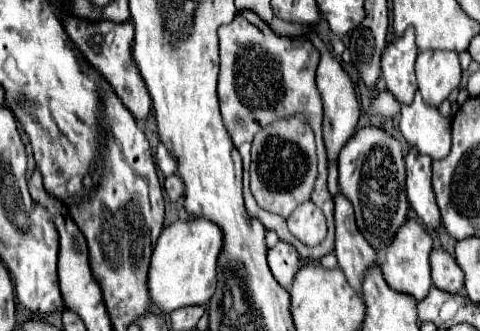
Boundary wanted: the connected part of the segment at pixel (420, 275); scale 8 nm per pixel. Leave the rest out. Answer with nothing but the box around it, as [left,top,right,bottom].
[380,218,434,300]

